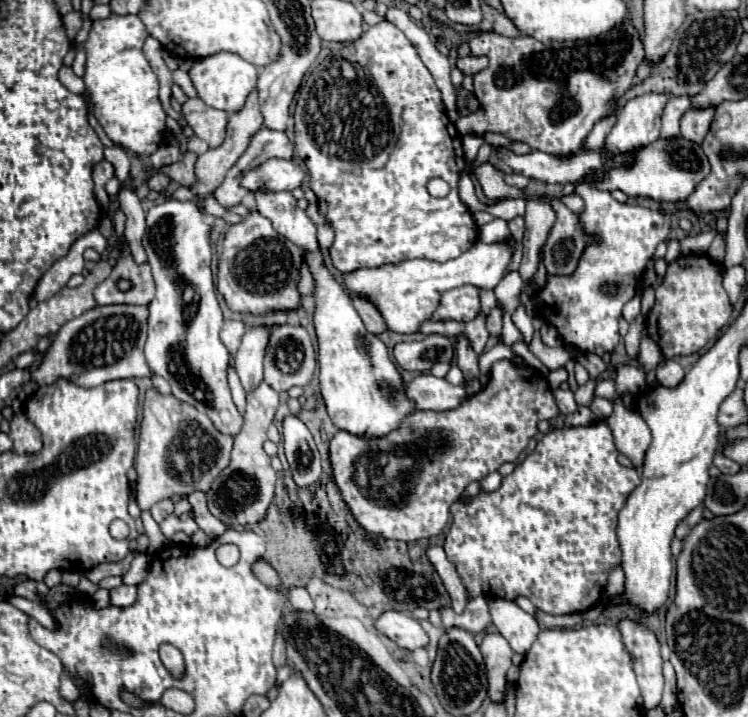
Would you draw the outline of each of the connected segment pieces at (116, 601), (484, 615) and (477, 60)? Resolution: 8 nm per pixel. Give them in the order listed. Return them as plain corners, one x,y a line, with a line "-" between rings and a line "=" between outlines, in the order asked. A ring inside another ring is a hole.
122,584
114,590
110,590
110,604
112,606
120,606
120,608
130,606
130,604
134,604
134,600
136,600
136,586
=
484,596
472,598
466,604
466,610
462,614
456,614
452,608
442,608
440,616
442,616
442,624
444,624
446,630
458,626
458,628
462,628
466,632
480,634
480,632
488,630
488,626
492,624
492,618
490,618
490,612
488,612
=
468,54
464,58
458,58
458,62
456,62
456,68
464,76
468,76
468,74
474,76
474,74
482,72
486,66
488,66
488,58
486,56
474,56
474,54

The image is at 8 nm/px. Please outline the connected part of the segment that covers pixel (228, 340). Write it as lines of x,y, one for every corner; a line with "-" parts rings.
226,320
226,322
224,322
224,326
222,326
222,330
220,330
220,340
222,340
222,344
228,348
228,352
230,352
232,356
236,354
244,332
246,332
244,322
240,322
240,320

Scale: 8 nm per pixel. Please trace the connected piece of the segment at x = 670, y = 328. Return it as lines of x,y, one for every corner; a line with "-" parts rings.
688,254
668,264
666,276
662,284
656,288
656,304
646,318
646,326
648,326
648,336
660,346
662,354
666,358
676,358
676,356
690,356
702,350
728,324
730,316
732,316
732,302
722,286
722,270
718,268
718,264
704,254

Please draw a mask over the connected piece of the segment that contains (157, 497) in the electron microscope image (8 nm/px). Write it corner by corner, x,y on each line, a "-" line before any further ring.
150,388
144,398
144,418
134,460
138,472
136,502
140,510
150,510
152,504
172,498
174,494
188,496
196,490
208,492
218,474
230,464
232,442
234,436
222,434
206,414
188,408
188,404
180,404
172,394
162,396

